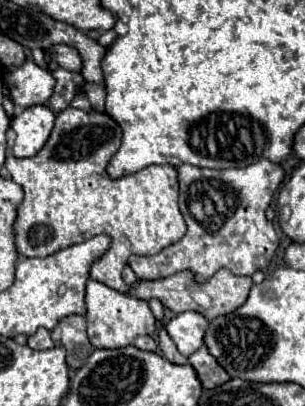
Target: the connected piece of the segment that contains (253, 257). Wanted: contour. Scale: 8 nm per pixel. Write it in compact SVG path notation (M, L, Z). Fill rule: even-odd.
M259 160L251 166L229 168L229 170L209 170L209 168L189 166L189 164L179 166L177 168L179 210L185 218L187 232L179 242L171 244L169 248L163 248L153 256L131 256L129 266L133 268L139 280L157 280L157 278L167 278L181 270L191 270L195 272L197 282L209 280L219 268L227 268L237 276L251 276L257 270L267 270L277 250L277 234L273 224L265 218L265 210L277 186L283 182L283 176L285 176L283 168L269 160Z

